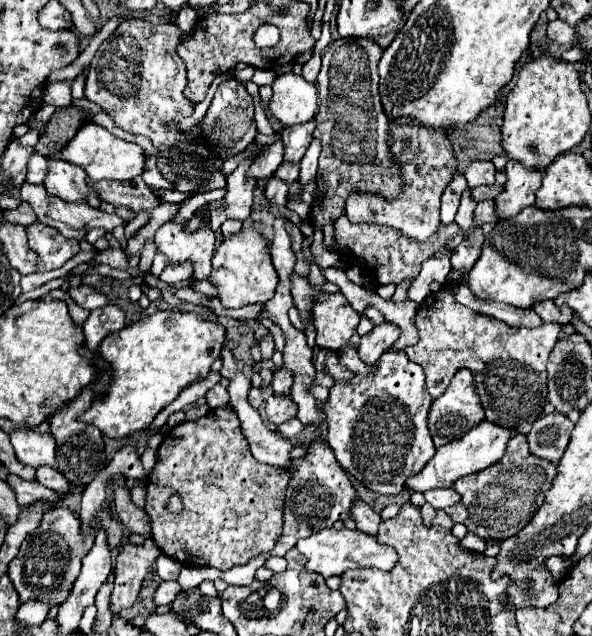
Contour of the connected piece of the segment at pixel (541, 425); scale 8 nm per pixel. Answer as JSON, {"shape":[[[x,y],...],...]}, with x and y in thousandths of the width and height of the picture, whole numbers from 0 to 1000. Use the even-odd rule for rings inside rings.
{"shape":[[[932,648],[909,657],[899,667],[899,676],[892,679],[892,695],[902,717],[943,726],[959,701],[966,676],[970,664],[946,648]]]}

